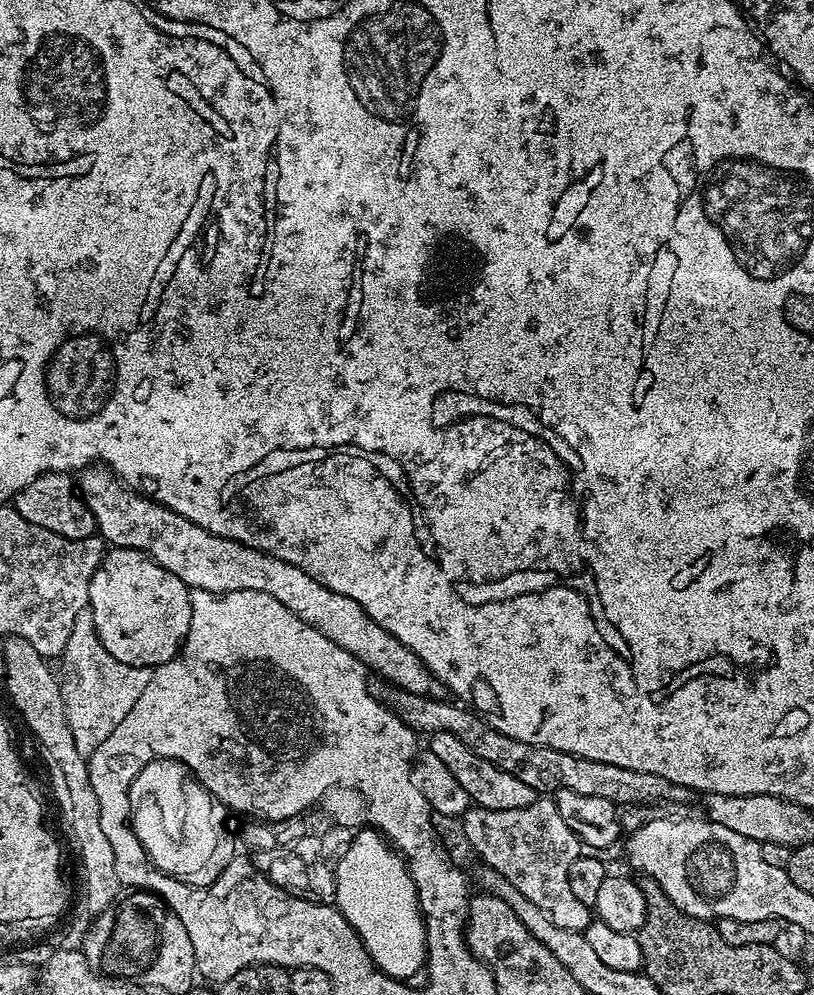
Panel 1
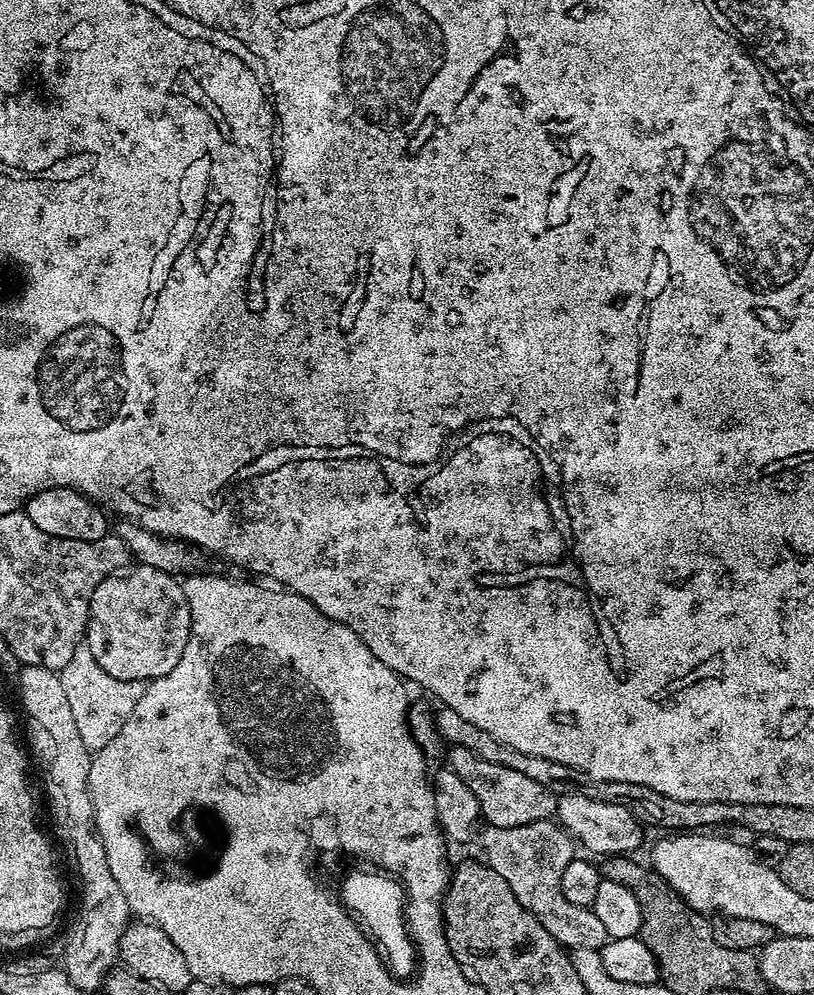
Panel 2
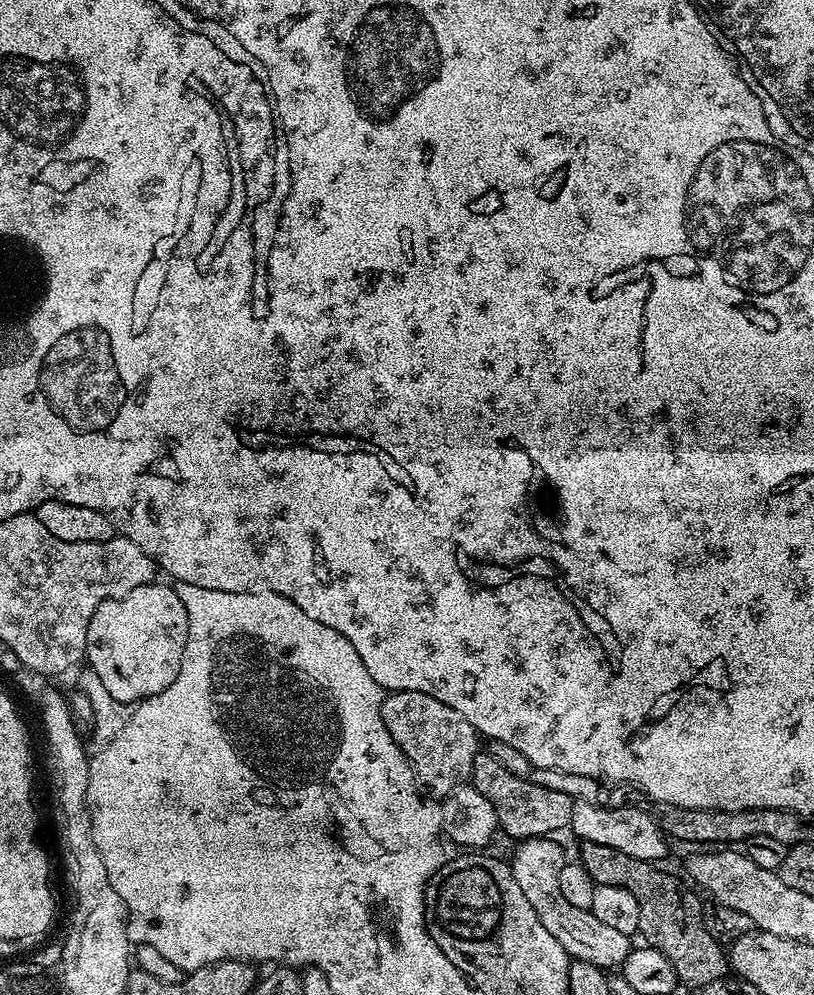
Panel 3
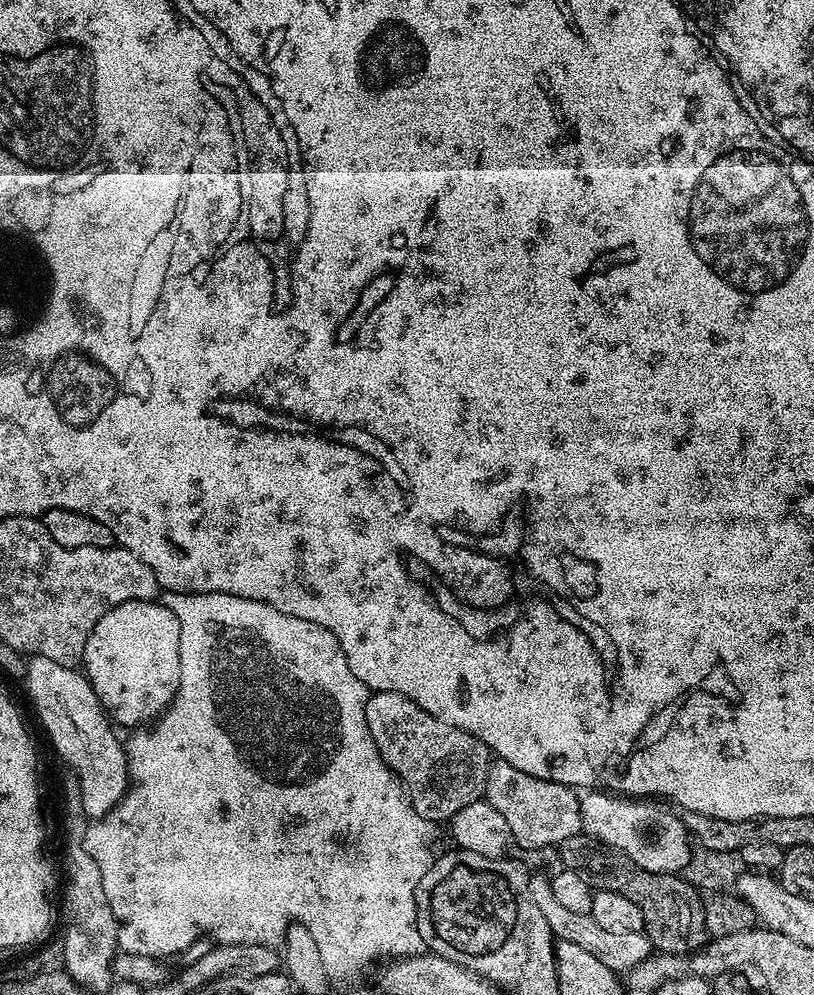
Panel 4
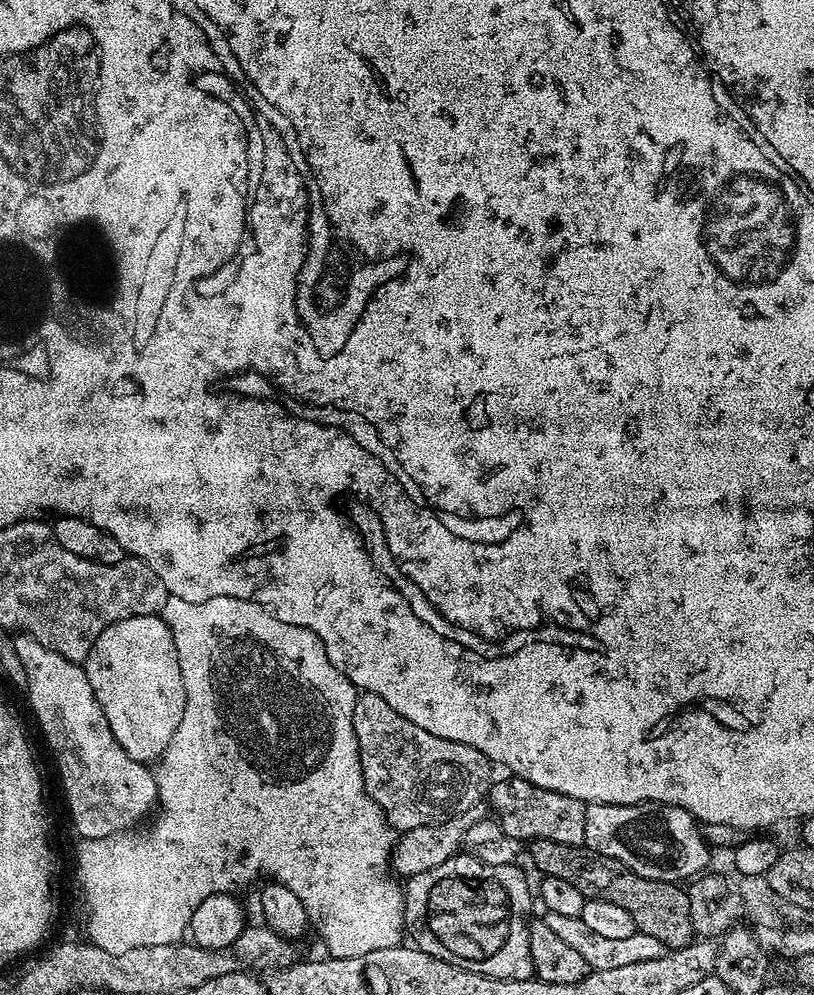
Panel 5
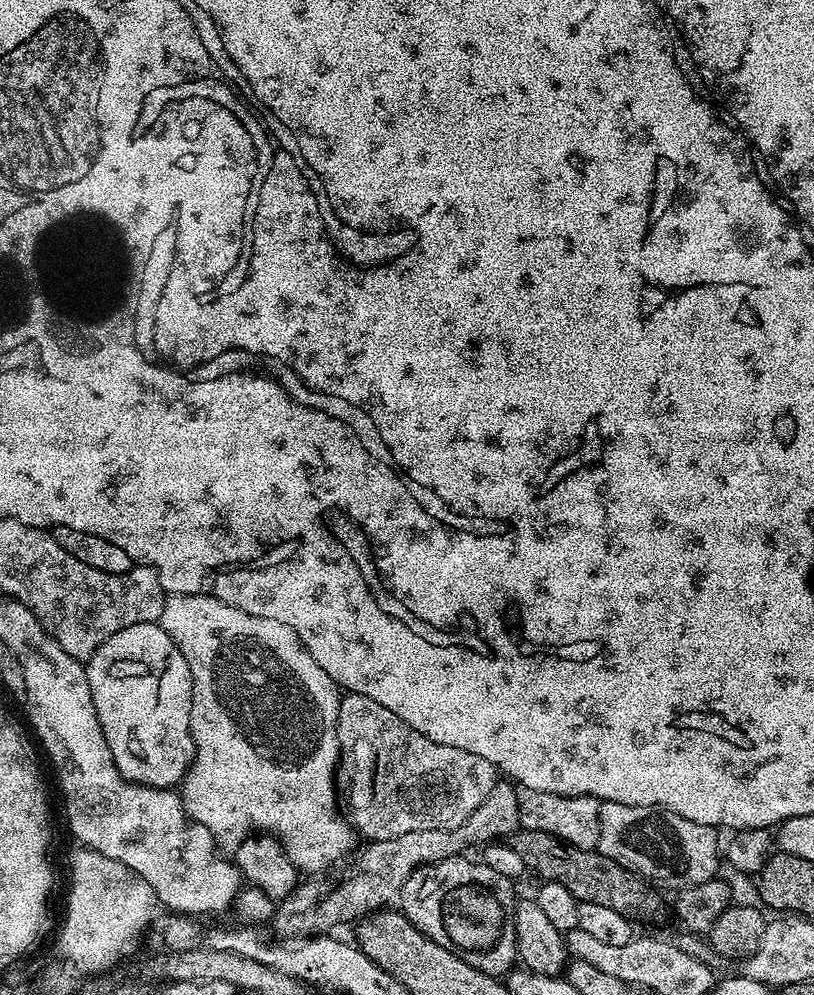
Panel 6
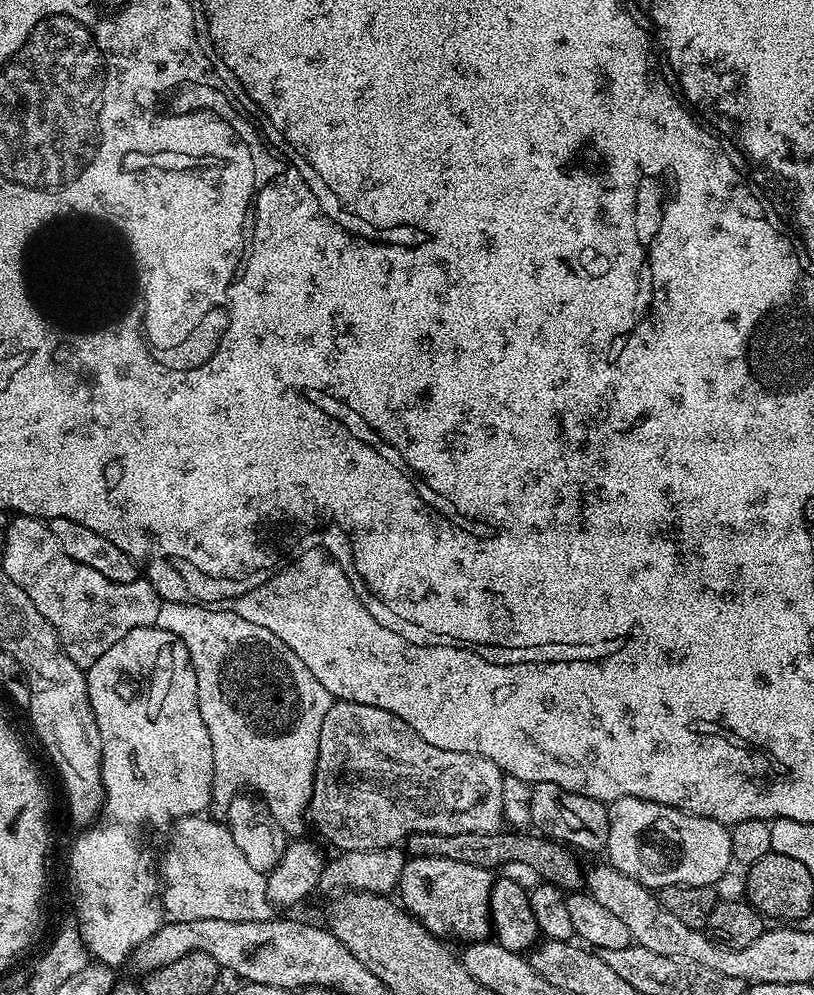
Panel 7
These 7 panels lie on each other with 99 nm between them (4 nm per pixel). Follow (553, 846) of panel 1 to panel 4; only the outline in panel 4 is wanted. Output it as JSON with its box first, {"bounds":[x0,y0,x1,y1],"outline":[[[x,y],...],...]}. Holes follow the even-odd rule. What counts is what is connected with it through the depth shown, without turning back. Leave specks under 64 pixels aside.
{"bounds":[528,875,653,973],"outline":[[[533,875],[528,882],[528,892],[532,896],[534,906],[538,906],[542,918],[546,918],[546,926],[550,926],[556,940],[575,942],[577,946],[582,946],[582,950],[594,954],[594,958],[598,958],[598,962],[604,963],[613,972],[625,973],[633,965],[645,960],[647,956],[653,955],[652,943],[643,932],[618,934],[614,930],[602,930],[602,926],[598,926],[598,922],[594,922],[594,918],[590,914],[570,914],[570,910],[566,910],[554,898],[554,892],[550,890],[550,879],[547,875]]]}

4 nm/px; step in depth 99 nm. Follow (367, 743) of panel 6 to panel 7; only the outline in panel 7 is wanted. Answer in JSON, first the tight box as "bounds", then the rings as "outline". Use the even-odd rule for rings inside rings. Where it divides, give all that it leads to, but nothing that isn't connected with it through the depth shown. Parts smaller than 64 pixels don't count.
{"bounds":[306,700,505,852],"outline":[[[336,700],[330,710],[326,710],[326,719],[322,722],[316,777],[312,783],[312,797],[306,816],[311,827],[313,824],[340,852],[391,848],[414,832],[498,832],[505,823],[500,785],[504,777],[490,758],[430,746],[426,738],[410,730],[410,726],[406,726],[402,718],[390,714],[390,710]]]}

